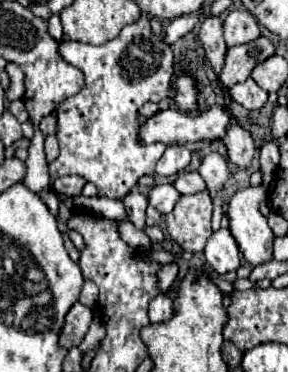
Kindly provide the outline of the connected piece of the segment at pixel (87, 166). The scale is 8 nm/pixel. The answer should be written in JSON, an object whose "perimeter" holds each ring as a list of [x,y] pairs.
{"perimeter":[[[140,17],[104,45],[64,41],[60,55],[84,71],[86,87],[78,95],[68,97],[56,111],[60,155],[50,163],[50,175],[52,179],[80,175],[98,187],[98,195],[122,199],[142,175],[156,173],[154,167],[166,149],[164,143],[140,145],[140,123],[136,117],[146,101],[160,103],[160,99],[170,95],[176,73],[174,53],[170,45],[162,43],[162,37],[150,31],[150,21]]]}

